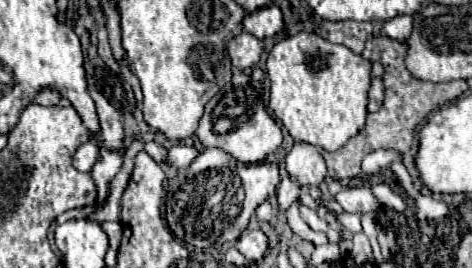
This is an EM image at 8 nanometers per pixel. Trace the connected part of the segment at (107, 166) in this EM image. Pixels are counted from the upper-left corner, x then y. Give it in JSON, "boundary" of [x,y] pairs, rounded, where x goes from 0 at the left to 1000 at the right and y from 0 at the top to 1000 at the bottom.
{"boundary":[[[212,560],[212,604],[195,634],[195,664],[199,664],[203,701],[208,701],[208,746],[229,731],[229,687],[250,649],[254,612],[258,612],[258,575]]]}

